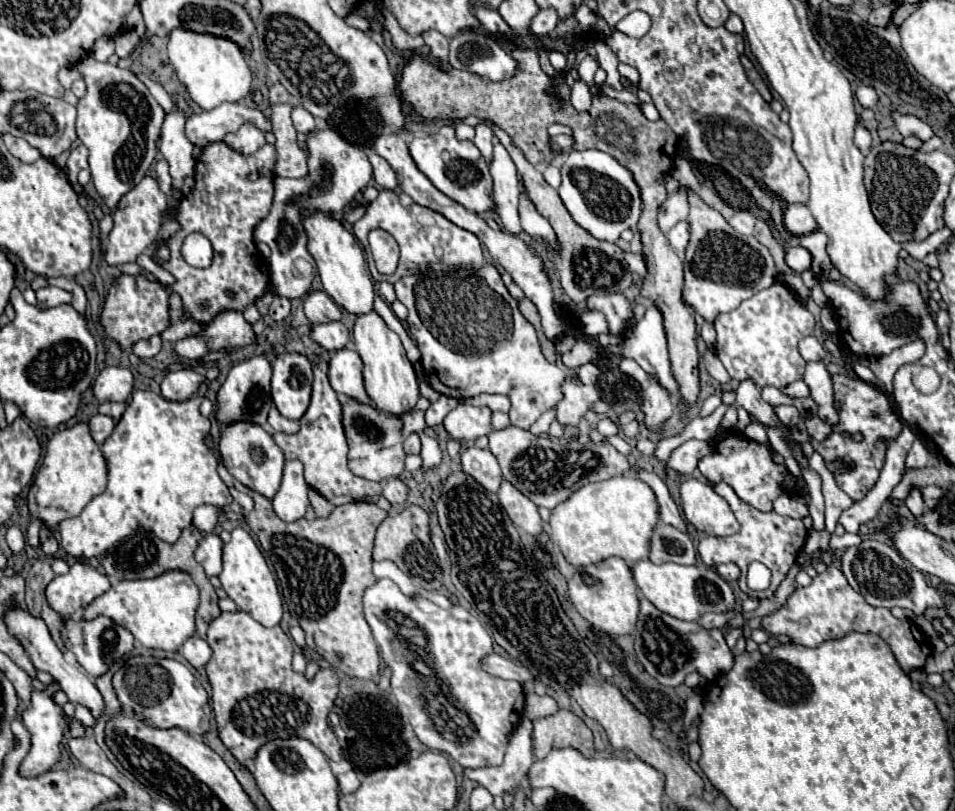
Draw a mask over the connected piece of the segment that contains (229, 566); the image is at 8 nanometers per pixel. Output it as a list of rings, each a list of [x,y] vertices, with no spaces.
[[[235,529],[231,541],[223,547],[223,571],[219,573],[221,587],[235,601],[241,611],[247,611],[265,627],[275,627],[283,619],[283,601],[277,589],[274,573],[267,567],[259,547],[245,529]]]

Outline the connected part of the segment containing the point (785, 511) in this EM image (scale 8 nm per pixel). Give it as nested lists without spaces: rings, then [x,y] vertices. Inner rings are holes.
[[[781,495],[775,503],[773,503],[773,509],[785,517],[797,517],[797,519],[803,519],[809,515],[809,509],[807,505],[803,505],[801,501],[789,497],[789,495]]]

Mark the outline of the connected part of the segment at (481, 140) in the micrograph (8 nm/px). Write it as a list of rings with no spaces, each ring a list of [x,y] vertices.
[[[479,123],[475,127],[475,139],[473,139],[473,143],[479,147],[479,151],[483,153],[487,163],[491,163],[491,155],[493,155],[493,143],[491,143],[491,139],[493,139],[491,129],[485,123]]]

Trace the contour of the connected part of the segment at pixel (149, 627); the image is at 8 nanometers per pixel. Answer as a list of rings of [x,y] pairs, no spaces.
[[[169,569],[153,579],[119,581],[107,593],[97,597],[85,611],[85,619],[107,615],[115,623],[129,629],[135,639],[151,649],[177,651],[195,635],[195,613],[199,607],[199,591],[187,571]]]

